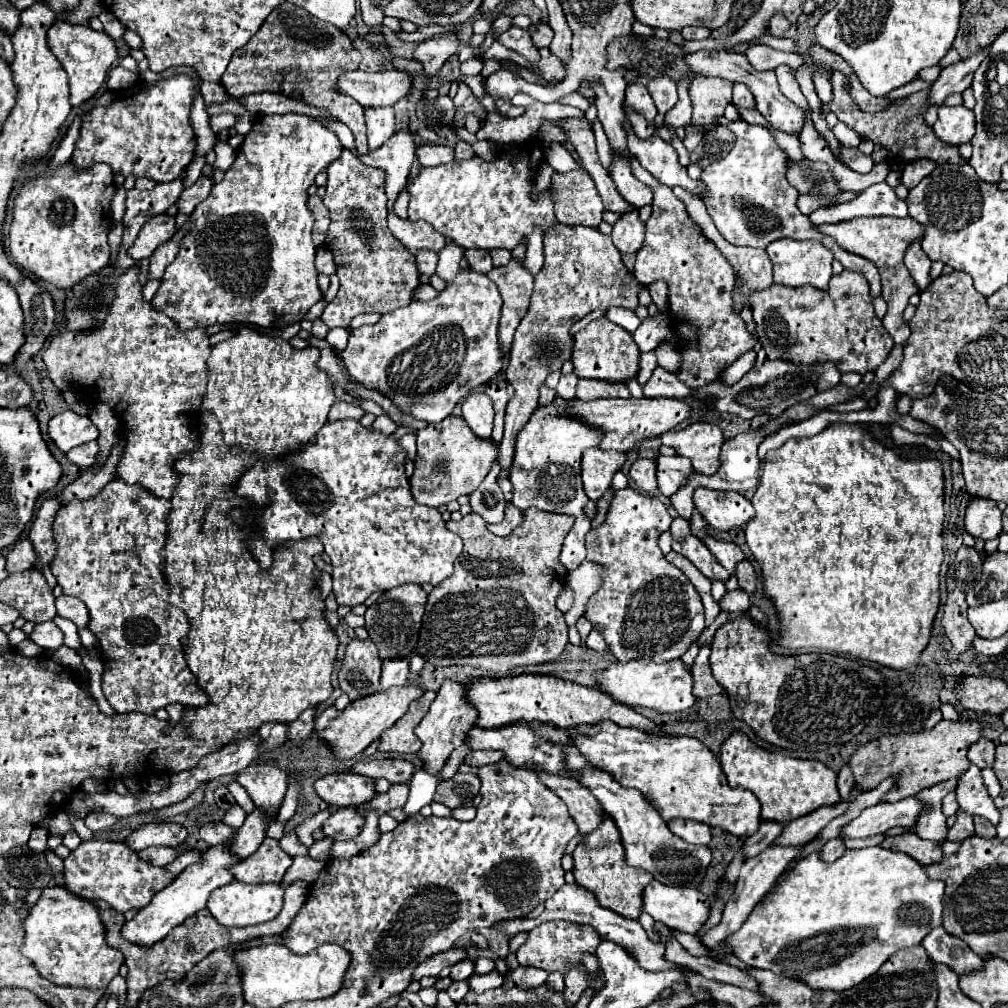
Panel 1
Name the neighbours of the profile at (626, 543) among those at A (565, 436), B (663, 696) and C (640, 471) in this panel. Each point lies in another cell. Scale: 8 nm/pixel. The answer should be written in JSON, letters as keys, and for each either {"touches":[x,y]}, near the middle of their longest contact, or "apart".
{"A":{"touches":[585,544]},"B":{"touches":[649,662]},"C":{"touches":[641,491]}}

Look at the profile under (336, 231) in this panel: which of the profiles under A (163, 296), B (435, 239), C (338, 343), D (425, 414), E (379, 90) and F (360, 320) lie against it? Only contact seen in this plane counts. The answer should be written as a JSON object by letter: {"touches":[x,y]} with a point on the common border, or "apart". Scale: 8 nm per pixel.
{"A":{"touches":[335,159]},"B":{"touches":[396,236]},"C":{"touches":[339,326]},"D":{"touches":[396,308]},"E":"apart","F":{"touches":[363,313]}}

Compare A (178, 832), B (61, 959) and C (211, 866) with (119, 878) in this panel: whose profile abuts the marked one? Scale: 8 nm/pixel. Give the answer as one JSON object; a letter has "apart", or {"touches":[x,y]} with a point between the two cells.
{"A":{"touches":[129,847]},"B":{"touches":[77,894]},"C":{"touches":[157,892]}}

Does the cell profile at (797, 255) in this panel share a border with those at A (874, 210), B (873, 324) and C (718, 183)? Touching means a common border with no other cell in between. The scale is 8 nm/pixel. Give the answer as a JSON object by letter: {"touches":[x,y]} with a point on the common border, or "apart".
{"A":"apart","B":{"touches":[805,285]},"C":{"touches":[803,239]}}

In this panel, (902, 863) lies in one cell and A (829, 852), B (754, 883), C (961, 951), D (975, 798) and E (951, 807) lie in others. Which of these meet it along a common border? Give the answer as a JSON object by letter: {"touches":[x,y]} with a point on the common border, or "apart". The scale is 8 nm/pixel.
{"A":{"touches":[832,860]},"B":{"touches":[749,913]},"C":{"touches":[929,932]},"D":"apart","E":"apart"}

